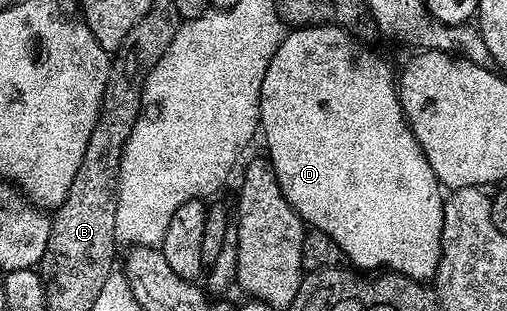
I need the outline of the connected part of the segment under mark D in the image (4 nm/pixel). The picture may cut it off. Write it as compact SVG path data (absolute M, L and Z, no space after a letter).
M306 25L290 28L285 34L283 43L279 43L279 51L271 55L267 75L263 75L259 102L259 129L263 137L265 133L265 145L269 148L267 156L279 179L279 187L287 203L308 228L318 229L331 235L331 239L335 239L335 243L343 247L346 262L352 263L358 270L392 271L425 283L436 278L437 264L441 258L441 232L443 231L443 207L445 206L443 186L437 180L435 173L431 171L431 165L427 163L415 135L409 129L405 112L401 110L401 100L397 97L395 69L393 73L392 67L379 54L372 53L367 46L357 45L353 36L350 30L342 29L339 25Z

